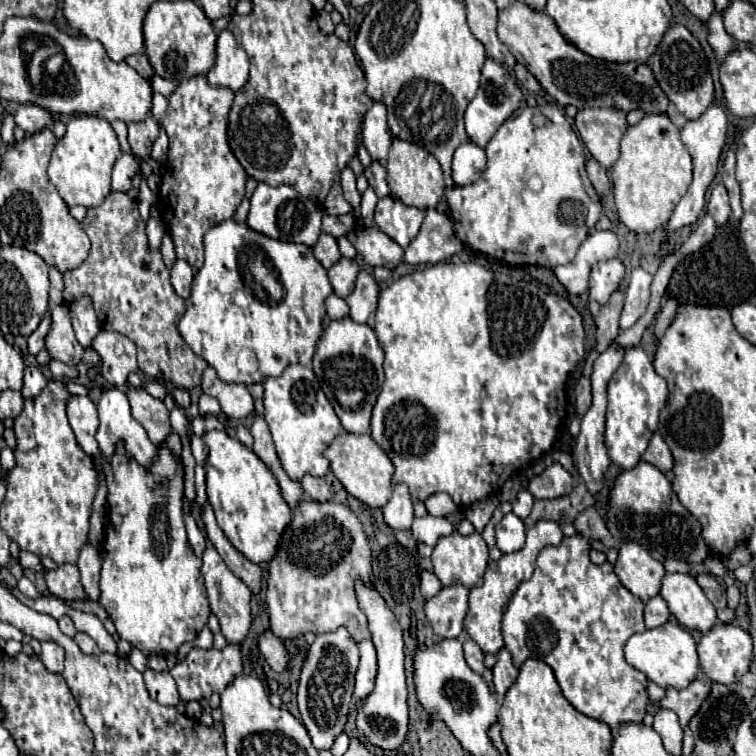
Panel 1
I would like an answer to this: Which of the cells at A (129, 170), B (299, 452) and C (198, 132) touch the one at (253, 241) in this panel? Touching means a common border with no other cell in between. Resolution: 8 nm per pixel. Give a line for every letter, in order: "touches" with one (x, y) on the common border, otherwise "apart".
A: apart
B: touches (285, 369)
C: touches (203, 237)

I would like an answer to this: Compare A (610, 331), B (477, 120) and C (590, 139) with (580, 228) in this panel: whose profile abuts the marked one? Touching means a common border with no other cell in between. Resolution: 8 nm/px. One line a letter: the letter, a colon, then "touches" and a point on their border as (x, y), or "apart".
A: apart
B: touches (501, 125)
C: touches (580, 138)

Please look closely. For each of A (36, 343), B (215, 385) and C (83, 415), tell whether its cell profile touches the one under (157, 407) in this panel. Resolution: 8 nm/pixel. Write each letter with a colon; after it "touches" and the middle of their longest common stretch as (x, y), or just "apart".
A: apart
B: apart
C: apart

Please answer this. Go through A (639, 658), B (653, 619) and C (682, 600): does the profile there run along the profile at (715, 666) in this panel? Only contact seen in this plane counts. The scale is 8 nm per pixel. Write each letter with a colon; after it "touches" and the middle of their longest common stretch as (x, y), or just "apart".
A: touches (697, 658)
B: apart
C: touches (710, 628)

